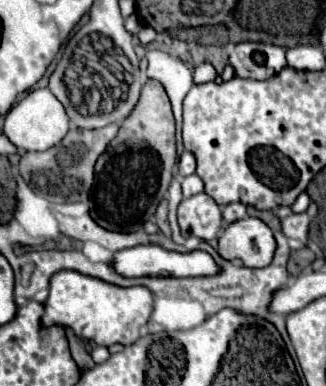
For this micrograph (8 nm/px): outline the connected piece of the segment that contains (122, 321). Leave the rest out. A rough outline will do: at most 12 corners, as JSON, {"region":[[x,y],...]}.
{"region":[[76,270],[50,280],[44,326],[128,346],[154,310],[146,286]]}

